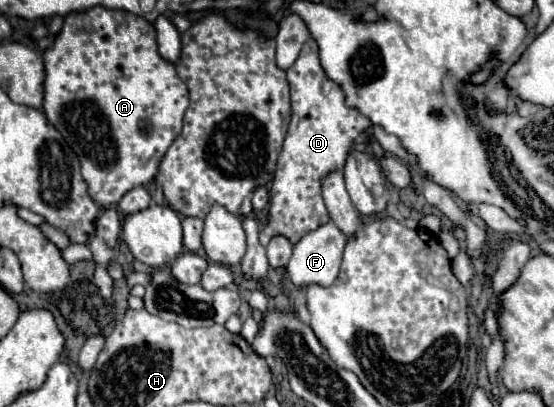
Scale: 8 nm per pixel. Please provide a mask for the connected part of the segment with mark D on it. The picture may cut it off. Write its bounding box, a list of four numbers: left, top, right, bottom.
[259,39,371,245]

